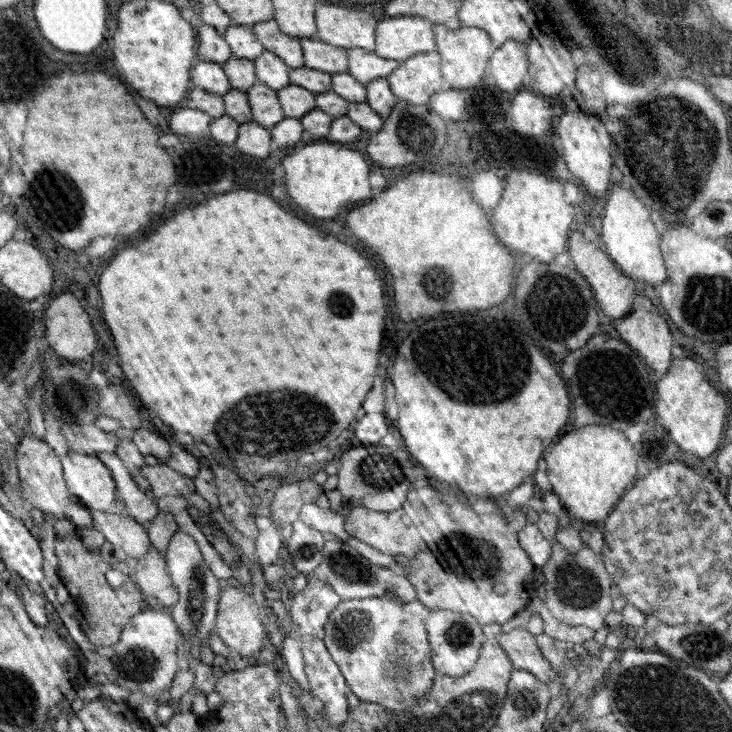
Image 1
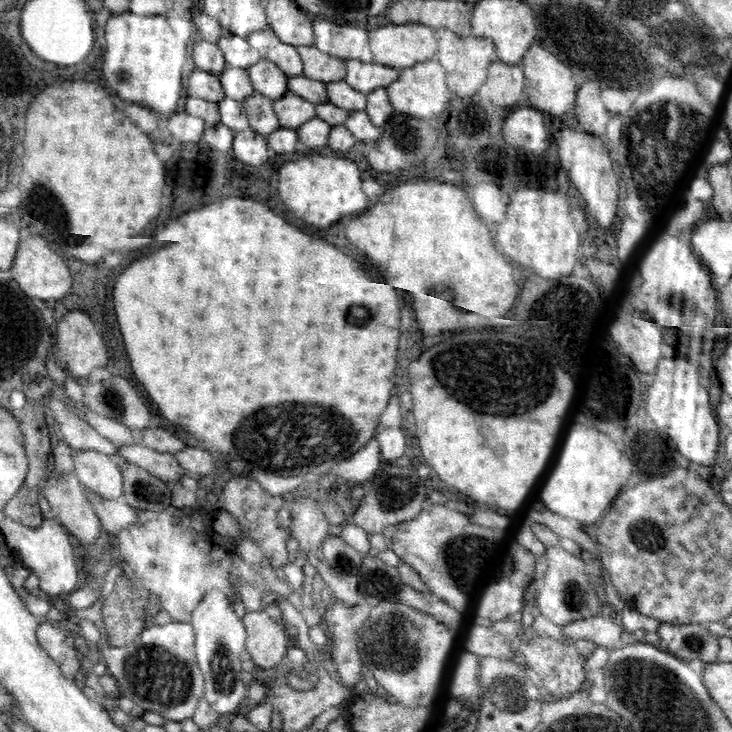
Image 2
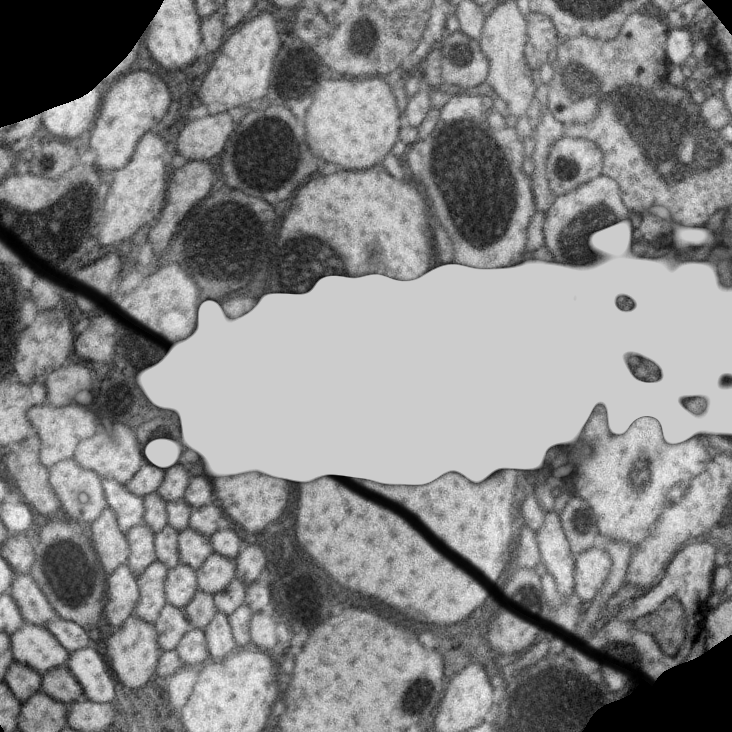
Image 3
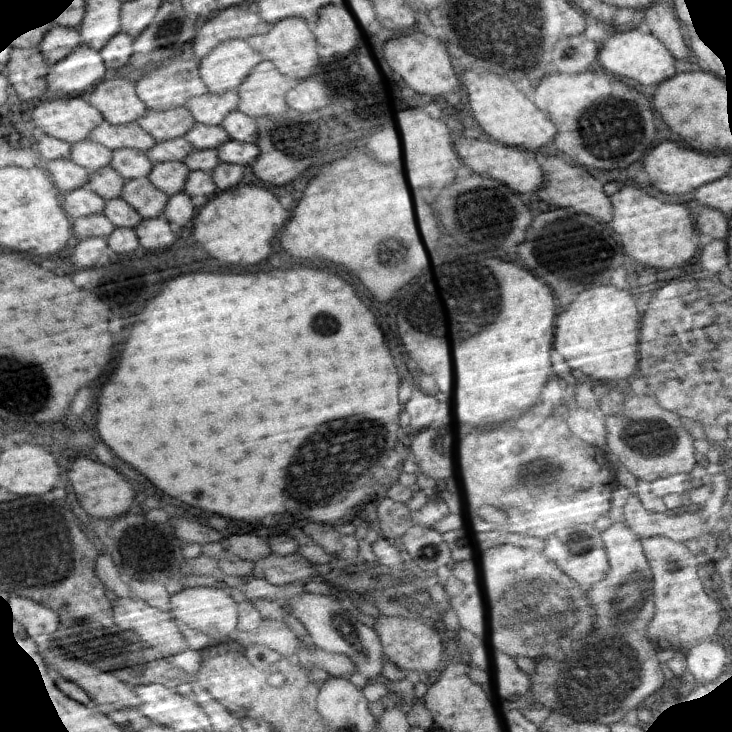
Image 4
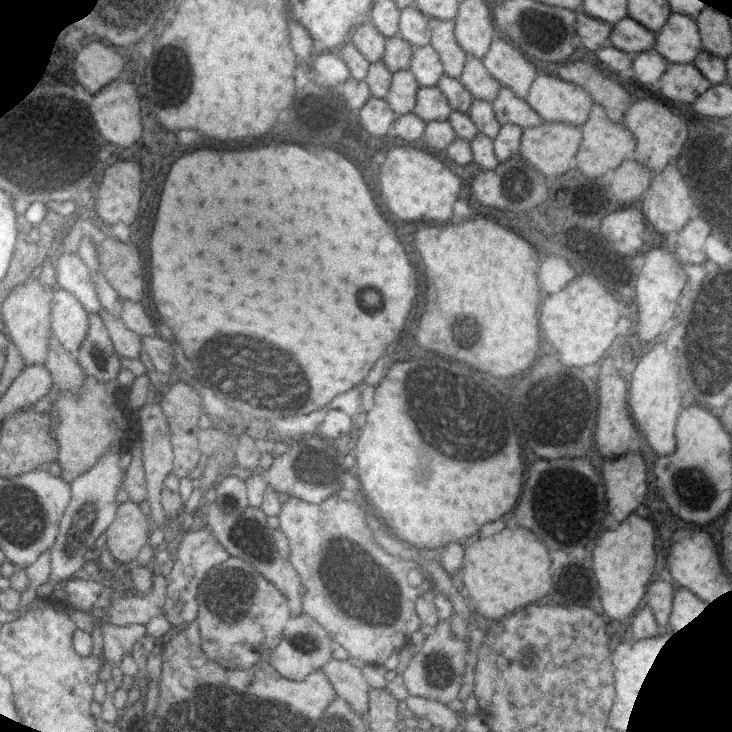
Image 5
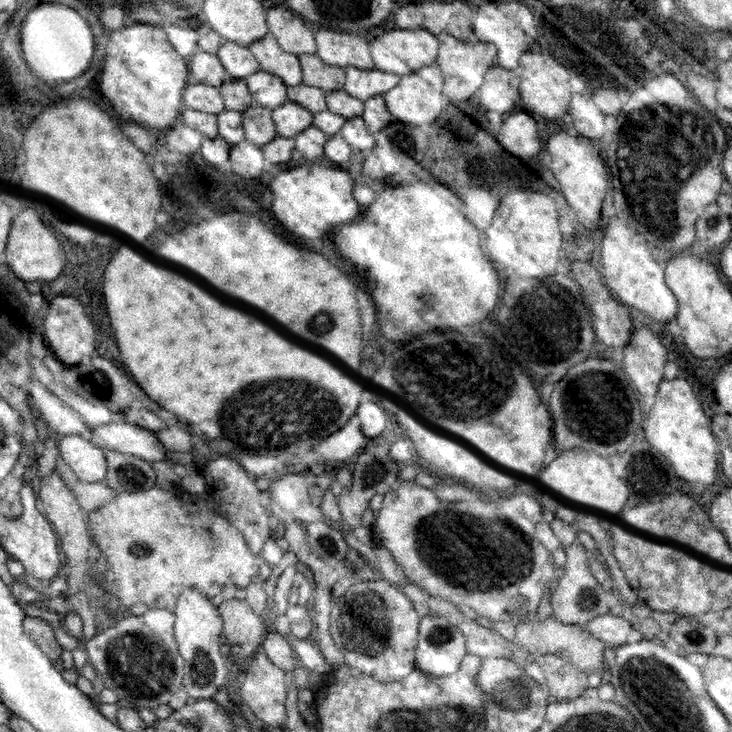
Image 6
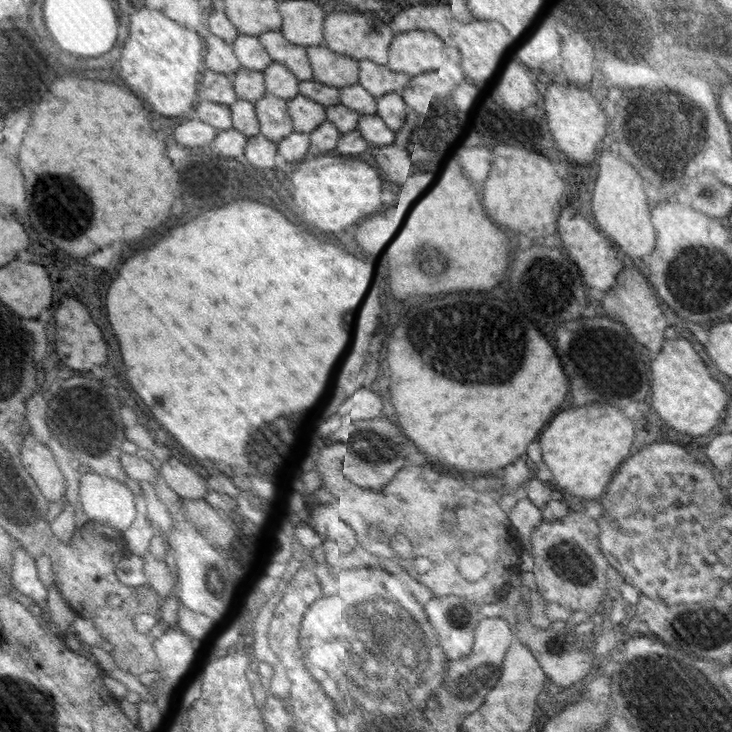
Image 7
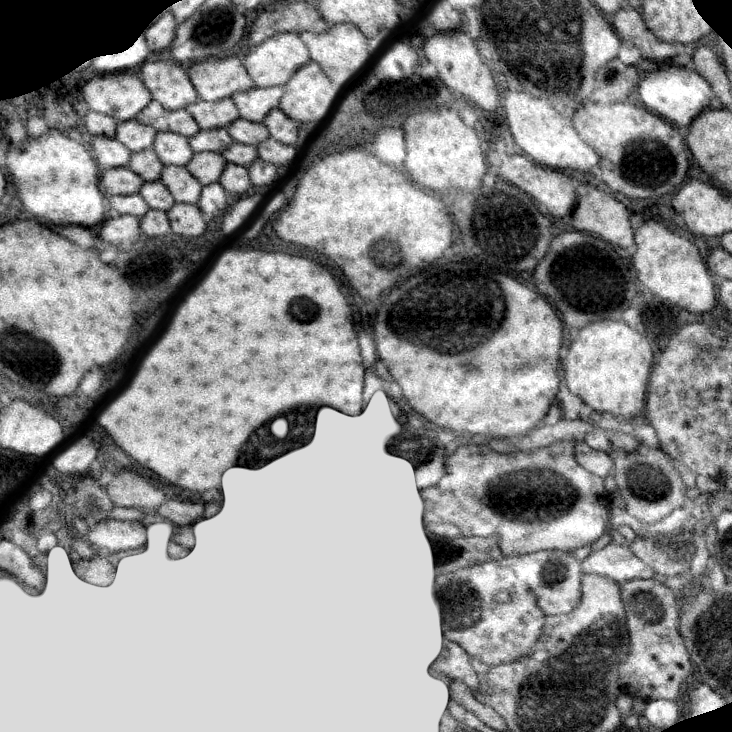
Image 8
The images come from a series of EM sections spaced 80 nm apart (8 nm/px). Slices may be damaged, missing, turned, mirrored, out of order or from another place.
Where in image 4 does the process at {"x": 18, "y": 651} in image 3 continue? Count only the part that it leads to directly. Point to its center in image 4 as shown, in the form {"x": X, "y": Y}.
{"x": 102, "y": 24}

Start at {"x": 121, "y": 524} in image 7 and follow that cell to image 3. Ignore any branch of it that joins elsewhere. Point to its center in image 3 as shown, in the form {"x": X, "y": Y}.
{"x": 591, "y": 568}

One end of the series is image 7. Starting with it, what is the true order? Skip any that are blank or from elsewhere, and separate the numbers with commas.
7, 4, 1, 8, 5, 2, 6, 3

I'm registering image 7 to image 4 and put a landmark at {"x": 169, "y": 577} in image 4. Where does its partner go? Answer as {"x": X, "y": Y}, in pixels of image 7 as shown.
{"x": 90, "y": 455}

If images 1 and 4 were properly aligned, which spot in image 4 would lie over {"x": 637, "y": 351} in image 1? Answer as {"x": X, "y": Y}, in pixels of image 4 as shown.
{"x": 576, "y": 211}

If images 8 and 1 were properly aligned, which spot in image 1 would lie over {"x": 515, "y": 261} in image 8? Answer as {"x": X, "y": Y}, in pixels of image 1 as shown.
{"x": 551, "y": 344}

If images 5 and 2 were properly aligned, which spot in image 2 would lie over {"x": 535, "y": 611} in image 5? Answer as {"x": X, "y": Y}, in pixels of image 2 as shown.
{"x": 631, "y": 492}

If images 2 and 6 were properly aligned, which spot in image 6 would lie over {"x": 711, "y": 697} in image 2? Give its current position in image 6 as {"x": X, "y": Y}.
{"x": 714, "y": 692}

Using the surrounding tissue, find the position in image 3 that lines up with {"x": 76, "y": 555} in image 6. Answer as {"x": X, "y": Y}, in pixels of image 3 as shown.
{"x": 678, "y": 525}

